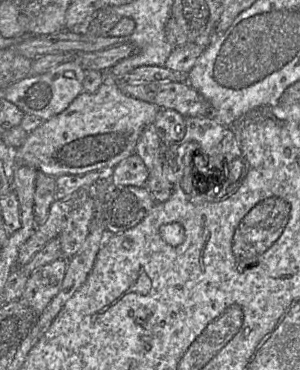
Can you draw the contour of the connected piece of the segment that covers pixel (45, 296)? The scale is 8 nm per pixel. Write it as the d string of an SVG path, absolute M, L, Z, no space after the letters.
M59 258L36 268L28 277L22 300L40 315L59 292L68 260Z

